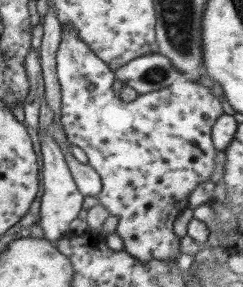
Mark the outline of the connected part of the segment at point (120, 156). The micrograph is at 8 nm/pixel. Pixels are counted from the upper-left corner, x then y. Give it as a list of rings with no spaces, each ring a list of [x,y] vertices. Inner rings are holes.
[[[64,26],[64,28],[61,28],[61,31],[62,37],[60,39],[60,46],[58,50],[56,50],[55,57],[56,73],[61,89],[61,123],[68,143],[74,144],[76,147],[82,149],[88,157],[88,164],[92,166],[92,169],[96,170],[96,173],[100,174],[102,191],[97,195],[99,203],[108,209],[110,215],[118,218],[116,233],[123,239],[125,250],[132,255],[134,259],[145,263],[152,260],[168,260],[179,257],[180,238],[174,233],[174,221],[176,221],[176,217],[178,217],[184,209],[189,207],[190,193],[192,193],[200,183],[212,179],[212,173],[214,173],[214,167],[216,167],[217,149],[213,145],[211,131],[216,119],[224,115],[226,110],[220,97],[216,97],[210,92],[209,82],[193,82],[186,80],[184,75],[182,75],[182,77],[174,81],[172,85],[158,91],[150,91],[144,95],[138,94],[134,101],[126,103],[126,101],[120,99],[119,95],[116,96],[112,90],[114,75],[112,69],[108,67],[108,64],[104,63],[104,61],[91,50],[91,47],[88,47],[88,44],[80,39],[80,36],[76,34],[76,30],[72,30],[70,26]]]

